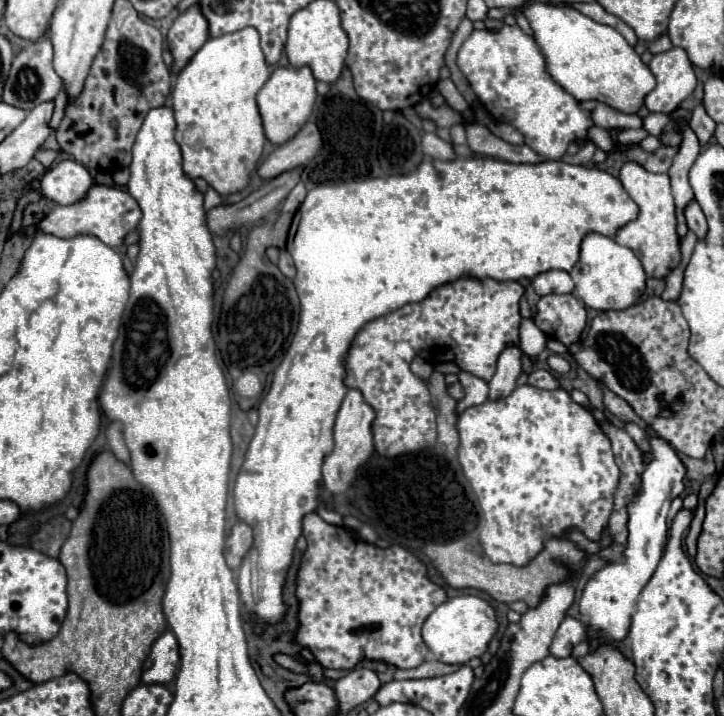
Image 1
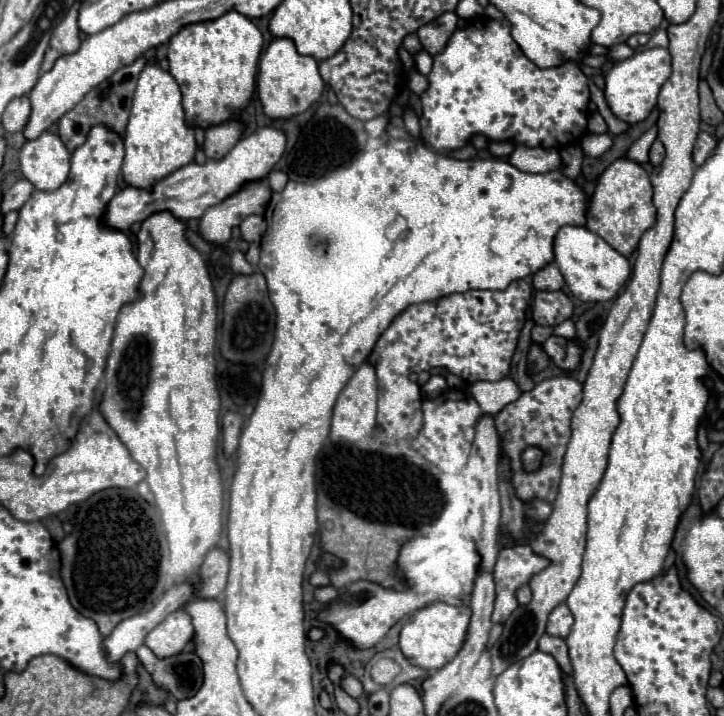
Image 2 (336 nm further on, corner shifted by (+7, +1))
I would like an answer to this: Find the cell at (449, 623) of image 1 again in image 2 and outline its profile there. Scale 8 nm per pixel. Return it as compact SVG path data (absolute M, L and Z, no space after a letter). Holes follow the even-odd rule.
M434 602L420 610L416 610L404 624L400 632L400 648L404 656L426 670L438 670L454 660L456 652L462 648L466 640L466 630L470 624L472 610L468 606L452 606L446 602Z

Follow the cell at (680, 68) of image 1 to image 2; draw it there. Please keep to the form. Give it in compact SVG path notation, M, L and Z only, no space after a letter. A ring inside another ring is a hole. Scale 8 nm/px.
M666 48L640 50L632 58L616 62L606 72L606 88L604 88L604 96L606 96L610 110L628 124L642 122L654 110L660 88L668 80L670 74L672 74L672 60Z

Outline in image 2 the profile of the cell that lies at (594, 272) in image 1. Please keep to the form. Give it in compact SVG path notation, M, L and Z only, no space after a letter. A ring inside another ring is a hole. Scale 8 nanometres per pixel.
M562 226L558 230L554 242L554 264L560 268L570 292L582 302L614 300L630 278L628 260L584 226Z

